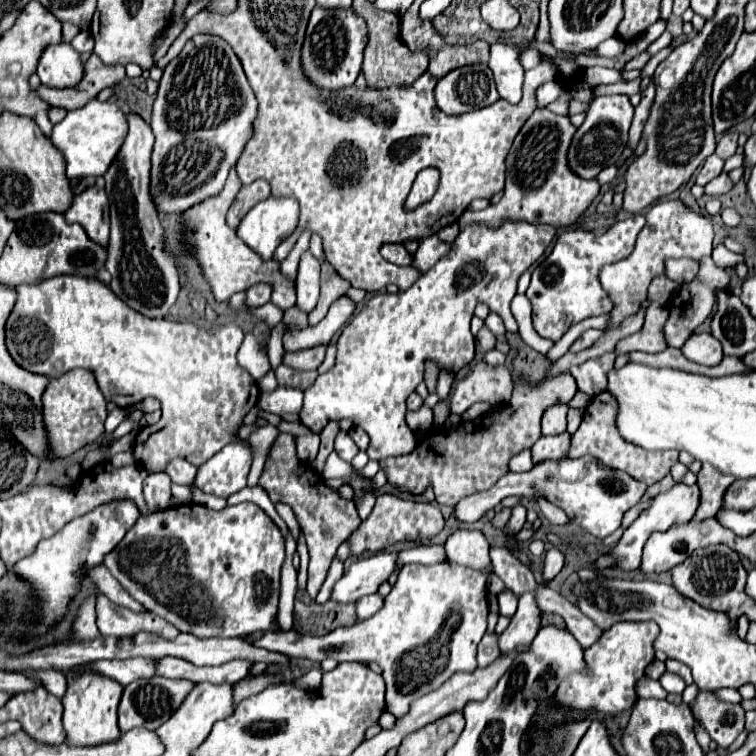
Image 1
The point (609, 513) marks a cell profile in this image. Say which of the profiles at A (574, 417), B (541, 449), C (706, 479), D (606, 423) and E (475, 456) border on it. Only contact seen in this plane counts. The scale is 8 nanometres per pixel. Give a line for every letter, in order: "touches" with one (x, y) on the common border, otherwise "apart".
A: apart
B: touches (548, 460)
C: apart
D: touches (608, 467)
E: touches (481, 490)

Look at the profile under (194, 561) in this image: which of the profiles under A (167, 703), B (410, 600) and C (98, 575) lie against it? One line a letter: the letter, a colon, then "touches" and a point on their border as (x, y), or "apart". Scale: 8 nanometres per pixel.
A: apart
B: touches (271, 632)
C: touches (123, 587)

